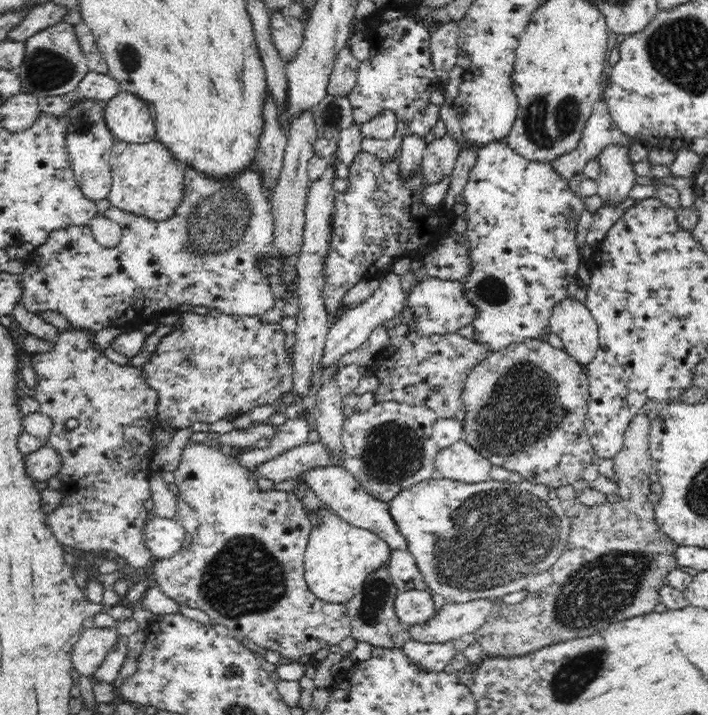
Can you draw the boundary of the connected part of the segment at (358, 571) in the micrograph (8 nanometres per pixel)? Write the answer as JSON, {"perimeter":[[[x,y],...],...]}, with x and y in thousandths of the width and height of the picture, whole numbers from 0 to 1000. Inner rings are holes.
{"perimeter":[[[451,709],[452,731],[436,750],[428,789],[429,806],[441,831],[465,843],[490,843],[508,831],[518,806],[545,790],[551,762],[532,747],[492,733],[460,709]]]}

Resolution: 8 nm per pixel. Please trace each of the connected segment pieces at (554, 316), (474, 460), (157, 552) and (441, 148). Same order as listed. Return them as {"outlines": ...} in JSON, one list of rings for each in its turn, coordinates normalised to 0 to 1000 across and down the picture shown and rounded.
{"outlines":[[[[798,417],[792,420],[780,435],[775,448],[775,463],[787,467],[795,478],[795,490],[821,512],[831,510],[846,490],[845,457],[839,443],[826,425],[819,424],[816,418]]],[[[654,613],[620,628],[613,643],[613,655],[621,659],[624,670],[655,677],[692,671],[692,653],[692,645]]],[[[216,723],[205,733],[205,762],[222,783],[239,782],[260,765],[261,738],[253,727]]],[[[636,186],[603,201],[592,238],[600,257],[612,259],[636,248],[655,203],[641,197]]]]}

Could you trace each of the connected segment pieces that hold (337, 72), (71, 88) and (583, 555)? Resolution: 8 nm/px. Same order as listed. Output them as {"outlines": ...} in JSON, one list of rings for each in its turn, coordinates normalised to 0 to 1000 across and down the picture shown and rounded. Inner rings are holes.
{"outlines":[[[[493,66],[479,70],[466,102],[462,131],[489,136],[489,131],[503,117],[504,98],[508,88]]],[[[90,31],[69,36],[37,56],[32,88],[21,99],[30,109],[30,129],[48,131],[56,140],[95,129],[106,131],[113,113],[127,101],[124,81],[110,59],[105,35]]],[[[901,576],[884,600],[881,624],[866,638],[866,653],[873,667],[873,699],[835,709],[809,705],[797,715],[802,727],[802,752],[794,778],[777,794],[778,817],[749,829],[734,845],[701,848],[685,871],[668,884],[671,897],[689,919],[736,919],[760,908],[842,887],[860,873],[915,859],[934,842],[929,822],[942,817],[941,806],[955,793],[952,769],[955,759],[929,740],[924,731],[922,706],[915,701],[921,663],[921,642],[917,631],[919,587],[910,576]]]]}

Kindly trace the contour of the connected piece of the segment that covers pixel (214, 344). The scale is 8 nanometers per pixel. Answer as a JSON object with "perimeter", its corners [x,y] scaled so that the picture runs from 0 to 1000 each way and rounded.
{"perimeter":[[[297,434],[291,442],[263,435],[251,464],[234,469],[215,505],[199,512],[209,540],[223,550],[222,585],[249,600],[270,593],[308,590],[322,579],[350,578],[370,565],[391,565],[407,545],[414,545],[414,492],[404,492],[403,467],[395,452],[370,452],[367,443],[336,442]]]}

